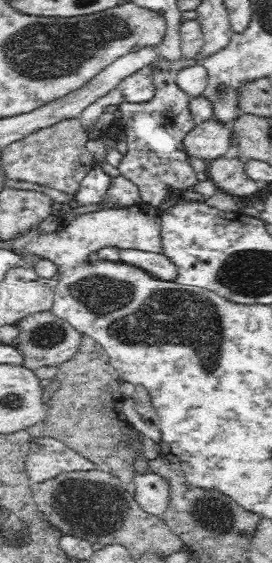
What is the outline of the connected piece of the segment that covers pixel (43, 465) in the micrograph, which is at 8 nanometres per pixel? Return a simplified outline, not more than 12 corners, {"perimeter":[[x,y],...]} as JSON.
{"perimeter":[[33,437],[25,461],[40,483],[95,465],[53,438]]}

